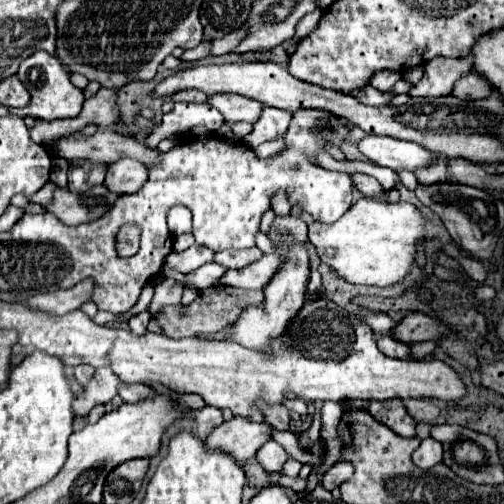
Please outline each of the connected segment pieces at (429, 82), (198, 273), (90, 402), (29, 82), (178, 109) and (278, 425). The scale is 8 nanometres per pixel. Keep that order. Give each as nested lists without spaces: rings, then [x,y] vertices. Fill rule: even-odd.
[[[472,55],[462,59],[442,59],[436,57],[430,63],[424,63],[424,77],[412,85],[408,91],[410,97],[442,97],[450,95],[452,85],[472,71]]]
[[[206,263],[202,265],[200,269],[192,271],[192,273],[176,273],[173,269],[168,269],[164,267],[162,269],[161,275],[166,278],[178,279],[184,287],[190,287],[190,289],[196,289],[196,291],[202,291],[206,287],[212,287],[218,283],[220,275],[224,273],[226,269],[218,263]]]
[[[108,367],[96,369],[94,379],[90,379],[90,383],[86,383],[86,385],[82,387],[82,393],[74,397],[74,403],[72,403],[74,419],[88,417],[88,413],[90,413],[98,403],[108,403],[108,401],[112,401],[114,395],[118,393],[116,385],[118,385],[118,377],[114,375],[114,371],[110,371]]]
[[[36,51],[32,57],[24,59],[18,69],[18,77],[32,97],[30,99],[30,113],[20,113],[20,117],[54,121],[54,119],[70,119],[80,113],[82,103],[84,103],[82,89],[76,89],[70,83],[68,71],[62,67],[62,63],[56,57],[48,55],[46,51]]]
[[[176,103],[174,111],[166,113],[162,123],[148,135],[146,143],[148,147],[156,149],[162,139],[172,137],[176,131],[188,131],[196,125],[206,125],[210,133],[216,133],[222,123],[224,117],[208,103]]]
[[[258,399],[258,407],[260,407],[262,415],[264,415],[264,421],[268,425],[272,425],[274,429],[286,431],[290,427],[290,415],[288,415],[286,407],[270,407],[270,405],[262,403],[260,399]]]

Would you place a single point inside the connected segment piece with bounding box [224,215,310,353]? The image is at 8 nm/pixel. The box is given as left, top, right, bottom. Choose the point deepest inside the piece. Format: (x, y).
(257, 326)

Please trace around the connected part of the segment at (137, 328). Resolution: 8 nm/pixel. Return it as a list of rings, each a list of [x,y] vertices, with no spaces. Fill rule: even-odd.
[[[148,311],[134,315],[130,319],[130,331],[134,331],[134,335],[144,335],[146,327],[148,327],[148,321],[150,321],[150,313]]]

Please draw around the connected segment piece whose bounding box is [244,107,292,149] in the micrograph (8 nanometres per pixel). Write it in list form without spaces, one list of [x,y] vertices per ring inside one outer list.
[[[264,107],[258,121],[254,123],[252,133],[244,137],[244,143],[248,147],[256,149],[264,141],[278,139],[278,137],[282,137],[286,133],[290,121],[292,121],[290,111],[282,111],[282,109],[276,109],[276,107]]]

